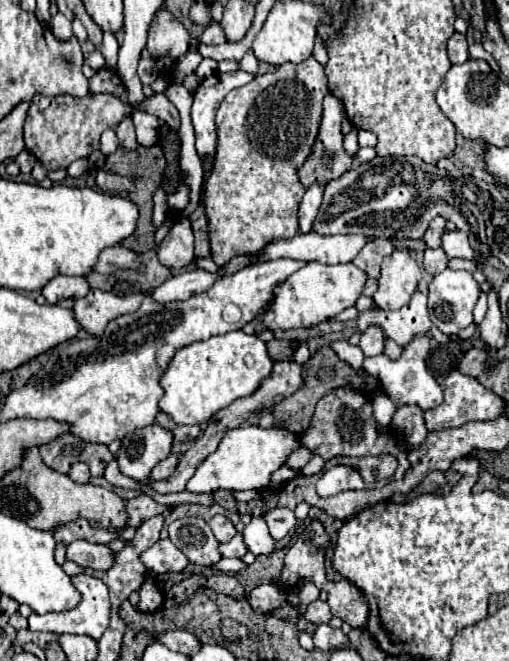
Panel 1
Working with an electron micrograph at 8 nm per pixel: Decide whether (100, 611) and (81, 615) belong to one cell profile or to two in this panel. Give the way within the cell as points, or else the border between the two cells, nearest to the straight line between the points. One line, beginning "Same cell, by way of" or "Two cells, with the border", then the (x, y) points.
Same cell, by way of (100, 612)

